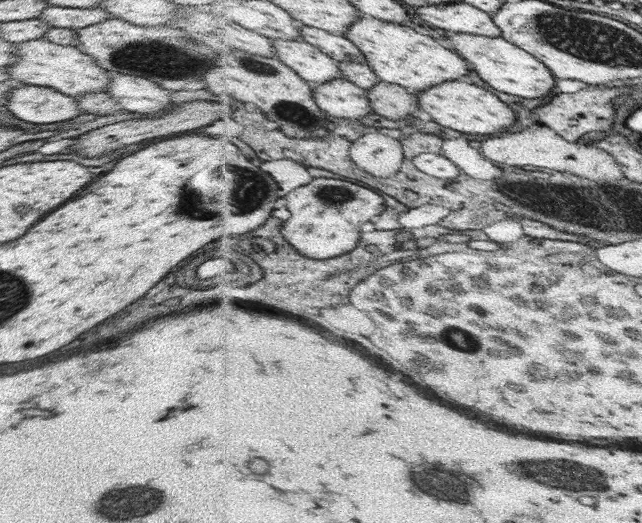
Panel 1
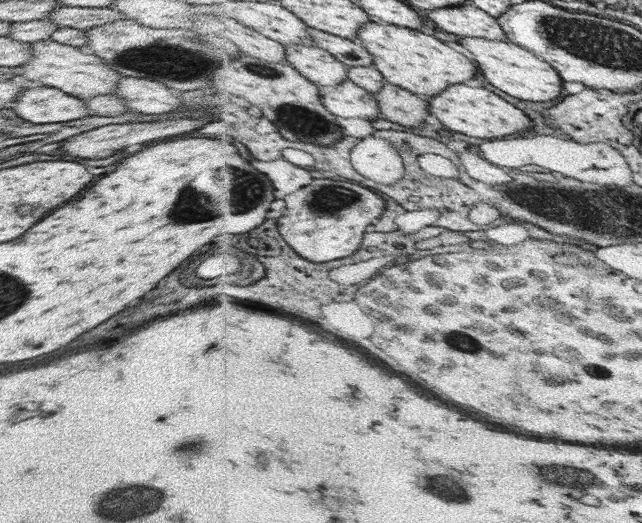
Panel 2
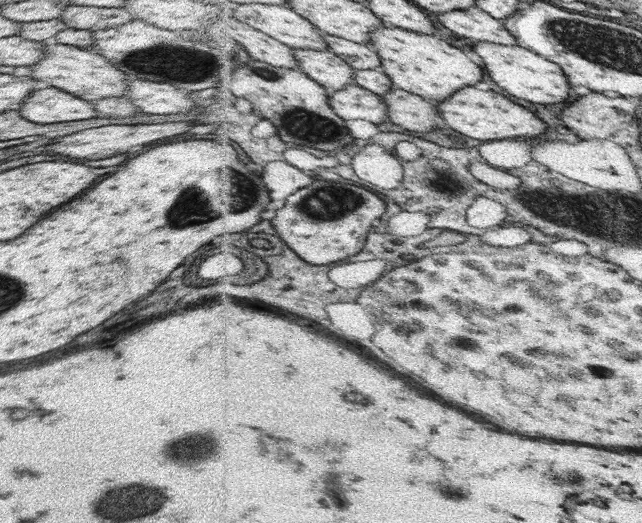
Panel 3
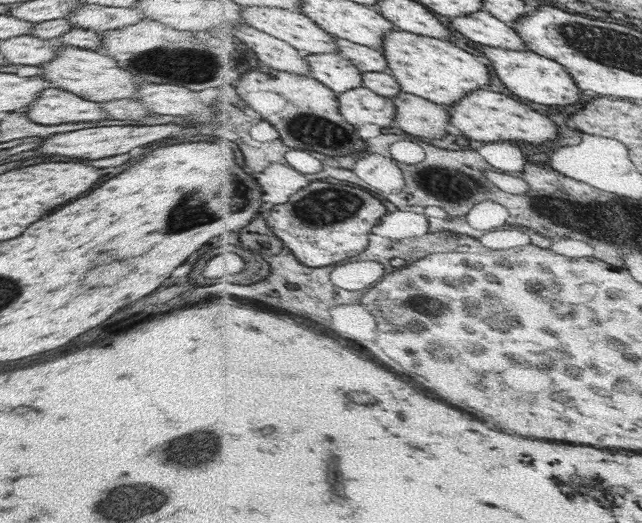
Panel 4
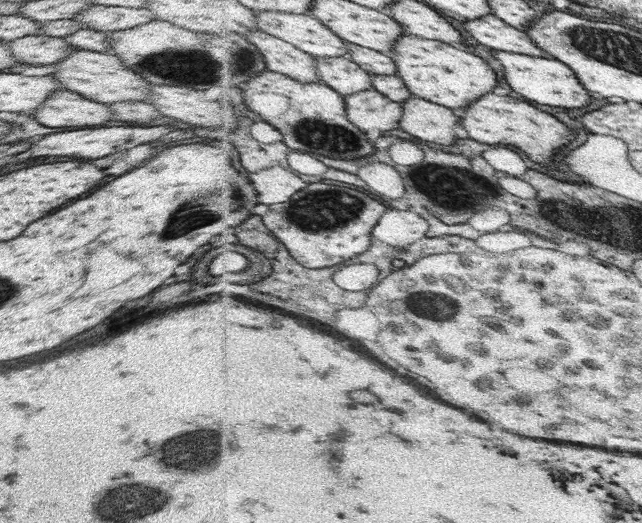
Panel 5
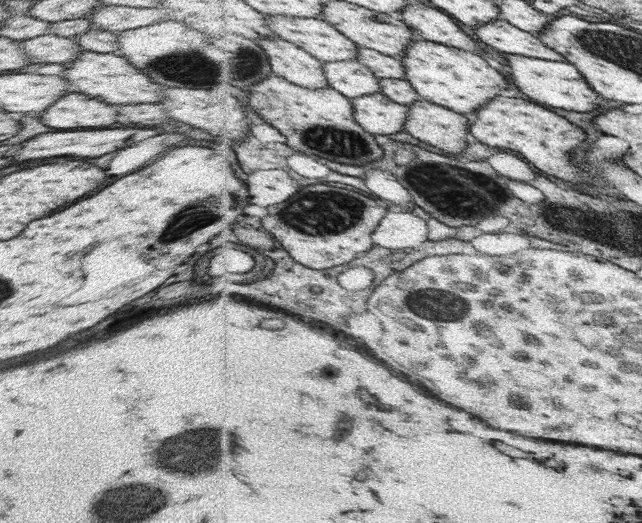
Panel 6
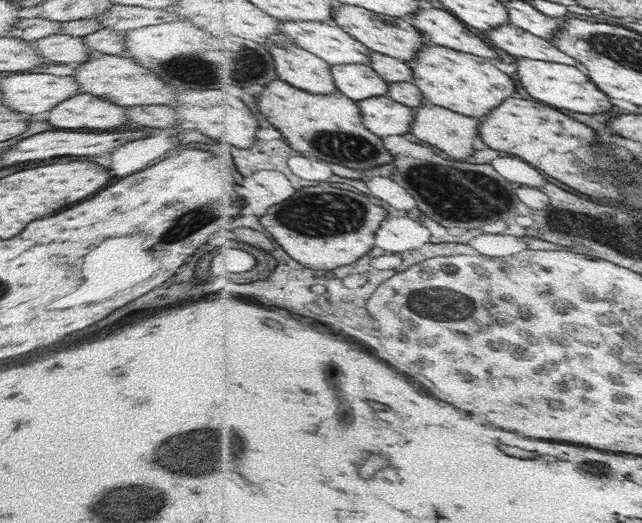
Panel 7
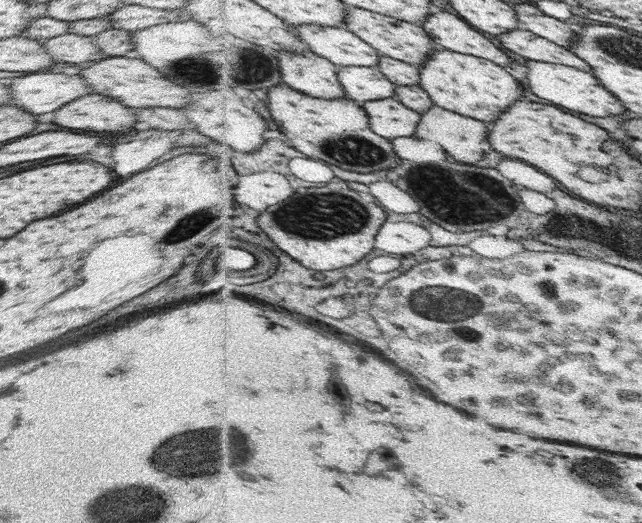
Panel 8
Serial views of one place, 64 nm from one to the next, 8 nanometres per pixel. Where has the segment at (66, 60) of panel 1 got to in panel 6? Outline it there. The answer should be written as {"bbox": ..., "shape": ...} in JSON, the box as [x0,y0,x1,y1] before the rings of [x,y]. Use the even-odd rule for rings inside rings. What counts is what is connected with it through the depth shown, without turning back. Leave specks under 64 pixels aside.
{"bbox":[64,51,164,104],"shape":[[[82,51],[72,61],[72,66],[66,70],[64,77],[76,92],[88,94],[90,98],[100,98],[108,104],[156,104],[161,102],[164,90],[159,84],[152,82],[148,74],[132,66],[126,57],[113,53]]]}

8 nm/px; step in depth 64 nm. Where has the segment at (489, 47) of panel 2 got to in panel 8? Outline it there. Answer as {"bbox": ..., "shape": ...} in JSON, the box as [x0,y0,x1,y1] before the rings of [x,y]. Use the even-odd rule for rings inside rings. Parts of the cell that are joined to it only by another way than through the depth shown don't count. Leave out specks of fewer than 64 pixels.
{"bbox":[524,59,625,116],"shape":[[[528,59],[524,64],[528,68],[526,80],[528,80],[528,86],[530,86],[532,92],[556,107],[562,106],[562,108],[567,108],[572,112],[580,112],[590,116],[618,116],[625,110],[620,100],[607,88],[604,88],[591,72],[584,72],[565,64]]]}

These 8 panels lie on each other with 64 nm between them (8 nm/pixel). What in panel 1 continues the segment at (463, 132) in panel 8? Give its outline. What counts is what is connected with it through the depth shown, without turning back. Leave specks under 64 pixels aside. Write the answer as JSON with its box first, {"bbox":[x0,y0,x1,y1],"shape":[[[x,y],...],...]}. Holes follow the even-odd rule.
{"bbox":[369,81,421,120],"shape":[[[380,81],[374,88],[369,90],[369,97],[375,112],[392,120],[414,118],[414,112],[416,112],[416,110],[421,110],[418,93],[410,92],[401,84]]]}

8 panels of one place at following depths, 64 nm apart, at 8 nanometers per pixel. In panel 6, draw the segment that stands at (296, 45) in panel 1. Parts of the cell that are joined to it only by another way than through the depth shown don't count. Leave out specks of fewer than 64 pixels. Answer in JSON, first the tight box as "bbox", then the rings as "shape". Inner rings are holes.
{"bbox":[324,60,383,99],"shape":[[[359,60],[324,62],[325,73],[332,87],[351,99],[383,92],[381,79],[374,67]]]}

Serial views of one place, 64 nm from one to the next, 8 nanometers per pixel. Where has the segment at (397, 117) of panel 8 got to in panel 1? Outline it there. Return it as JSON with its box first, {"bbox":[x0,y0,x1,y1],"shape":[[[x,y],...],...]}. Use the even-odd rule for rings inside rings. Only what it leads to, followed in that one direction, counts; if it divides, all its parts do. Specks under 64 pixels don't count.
{"bbox":[313,78,375,119],"shape":[[[346,78],[314,84],[313,89],[317,103],[336,119],[361,119],[375,112],[369,90]]]}

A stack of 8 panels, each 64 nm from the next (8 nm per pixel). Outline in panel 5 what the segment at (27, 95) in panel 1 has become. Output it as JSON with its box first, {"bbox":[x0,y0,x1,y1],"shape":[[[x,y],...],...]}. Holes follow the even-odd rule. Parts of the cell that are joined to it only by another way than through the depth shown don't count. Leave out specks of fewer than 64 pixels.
{"bbox":[36,89,112,128],"shape":[[[56,89],[46,102],[36,110],[36,120],[50,128],[64,126],[100,126],[110,120],[112,112],[108,106],[94,100],[86,100],[77,92]]]}

